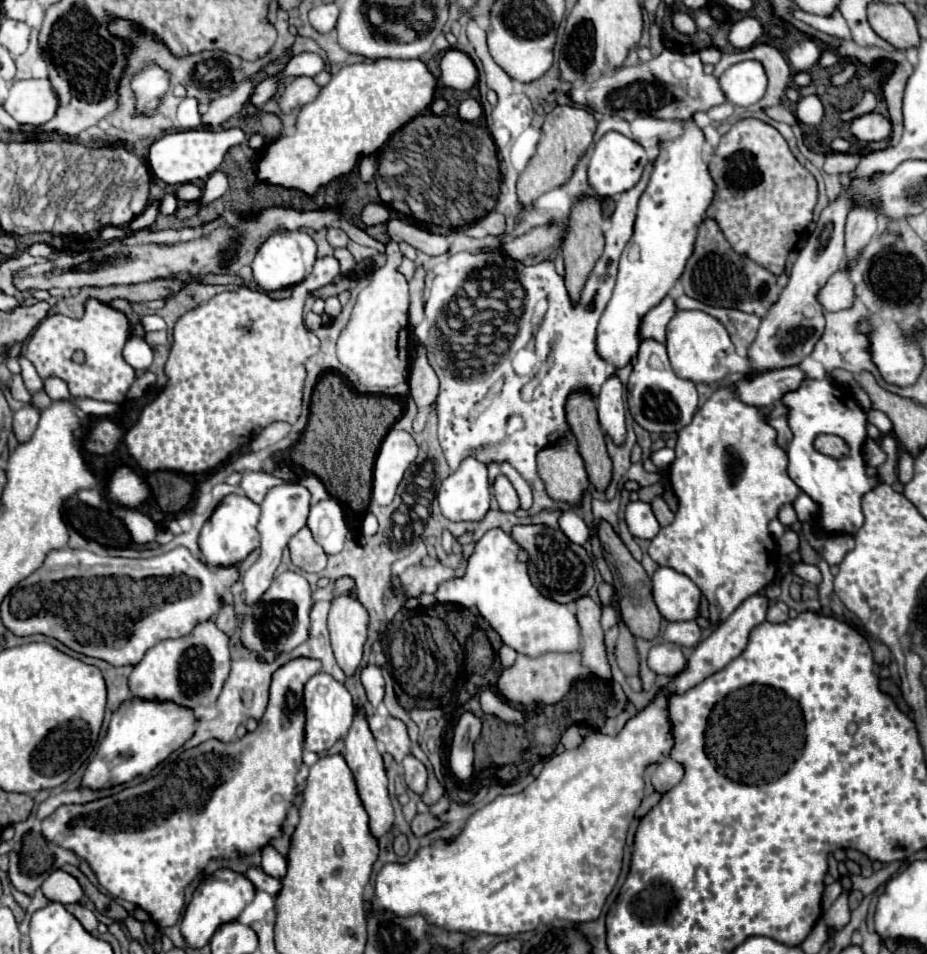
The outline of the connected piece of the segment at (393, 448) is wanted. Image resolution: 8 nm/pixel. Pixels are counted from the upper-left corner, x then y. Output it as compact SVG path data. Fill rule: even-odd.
M392 429L378 451L376 465L374 465L374 485L372 485L372 499L380 505L390 505L396 487L400 485L406 469L418 455L418 445L414 437L406 431Z

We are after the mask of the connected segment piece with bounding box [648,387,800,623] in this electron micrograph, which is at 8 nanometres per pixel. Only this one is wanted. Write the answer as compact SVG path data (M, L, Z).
M718 387L718 389L710 395L710 399L702 405L702 409L694 415L694 421L692 421L690 425L686 425L686 427L678 433L676 459L674 459L674 473L672 473L672 467L670 467L670 481L672 481L672 487L674 487L676 497L678 497L678 501L680 501L680 503L678 503L680 507L678 507L678 513L676 513L674 523L668 525L668 527L662 527L660 533L652 539L648 553L650 553L650 557L652 557L658 565L670 567L670 569L674 569L674 571L678 571L678 573L688 575L688 577L700 587L702 595L710 601L710 619L716 621L716 623L724 621L744 599L748 599L750 595L760 593L760 591L776 577L776 571L778 571L778 555L780 555L780 553L778 553L778 545L776 545L774 539L768 535L768 523L770 523L772 519L776 519L776 513L778 513L778 509L780 509L782 505L792 503L792 501L796 499L796 495L800 493L798 485L788 477L786 465L788 465L788 457L786 457L786 451L780 449L780 447L776 445L776 431L764 421L764 417L758 413L756 407L750 407L750 405L738 401L734 389L730 389L730 387Z

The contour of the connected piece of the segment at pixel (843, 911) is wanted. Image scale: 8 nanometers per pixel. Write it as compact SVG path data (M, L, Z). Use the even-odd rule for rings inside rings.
M842 889L840 897L834 901L834 905L824 913L824 919L830 927L840 929L850 921L850 907L848 907L848 889Z

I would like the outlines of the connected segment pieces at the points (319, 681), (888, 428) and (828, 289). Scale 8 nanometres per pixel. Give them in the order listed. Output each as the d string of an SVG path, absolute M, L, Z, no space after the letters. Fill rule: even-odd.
M320 671L312 675L304 687L304 713L304 749L322 753L330 749L332 743L342 739L346 735L346 729L350 729L350 691L334 677Z
M868 409L868 411L866 411L866 415L868 415L868 421L870 421L872 425L876 425L882 433L892 433L892 423L890 423L890 419L888 419L882 411Z
M836 271L830 281L818 291L816 299L824 311L848 309L854 301L854 285L850 283L850 271Z

